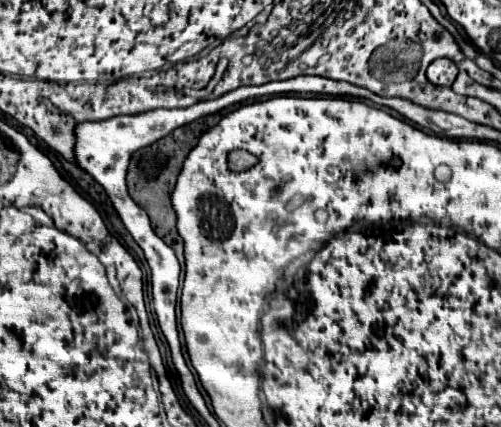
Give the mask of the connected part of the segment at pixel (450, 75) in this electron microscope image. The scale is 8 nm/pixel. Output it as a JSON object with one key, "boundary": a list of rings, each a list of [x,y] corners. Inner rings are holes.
{"boundary":[[[437,58],[427,68],[427,80],[437,86],[451,86],[457,78],[457,66],[449,58]]]}

